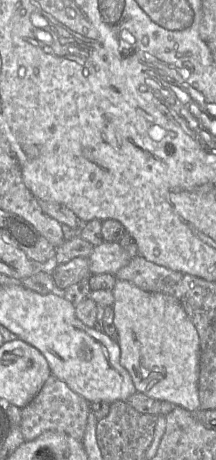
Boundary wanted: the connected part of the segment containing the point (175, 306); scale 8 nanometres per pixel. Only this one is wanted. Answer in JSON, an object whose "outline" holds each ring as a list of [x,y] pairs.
{"outline":[[[116,280],[114,296],[114,324],[118,332],[120,363],[129,372],[138,392],[159,401],[168,401],[189,412],[200,409],[198,380],[200,375],[200,339],[197,330],[181,303],[164,293],[147,292],[129,281]]]}

